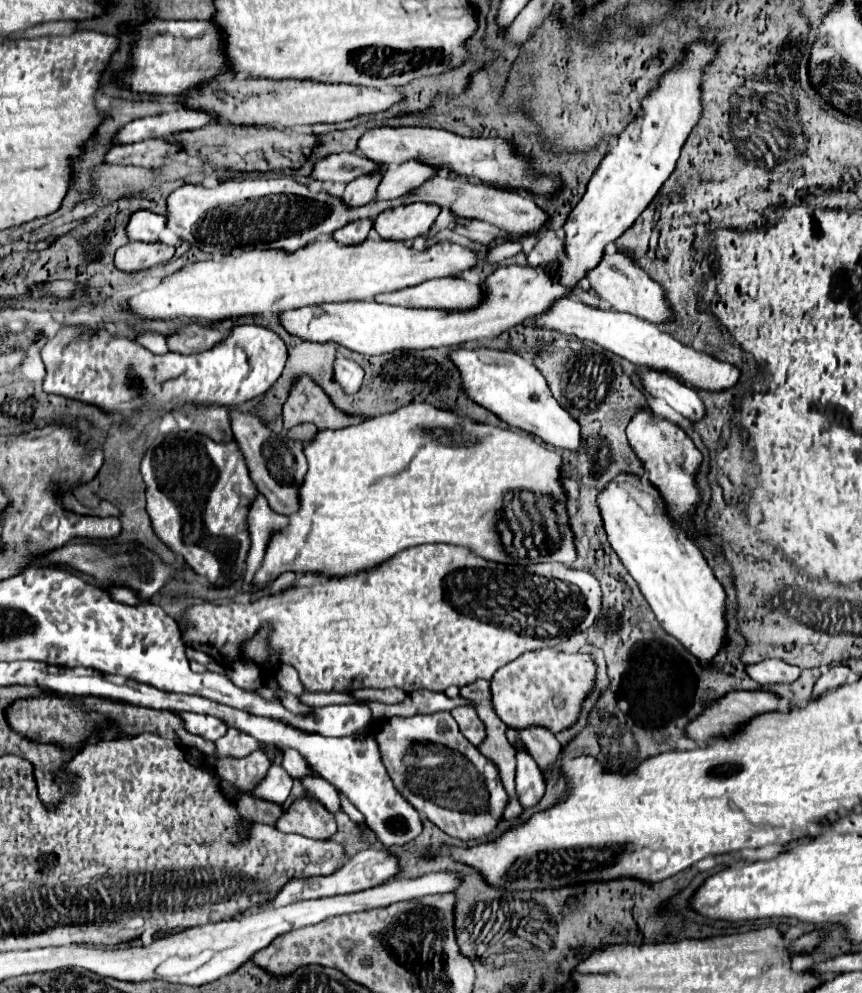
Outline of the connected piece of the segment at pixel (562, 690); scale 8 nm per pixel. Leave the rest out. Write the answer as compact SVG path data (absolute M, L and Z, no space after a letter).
M550 648L526 652L500 668L492 678L490 688L496 714L508 724L508 728L540 724L556 734L576 720L580 704L594 684L594 672L596 666L588 654L564 654Z

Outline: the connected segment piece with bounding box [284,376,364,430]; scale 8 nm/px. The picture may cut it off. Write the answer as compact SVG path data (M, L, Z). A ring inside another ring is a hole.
M300 378L290 398L284 404L284 428L292 428L298 422L312 422L318 428L344 428L344 424L356 424L364 418L352 420L344 416L340 410L332 408L332 402L324 394L320 386L316 386L310 378Z

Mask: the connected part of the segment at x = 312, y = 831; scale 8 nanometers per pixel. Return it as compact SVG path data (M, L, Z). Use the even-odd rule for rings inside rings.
M306 796L284 812L276 828L280 832L294 832L312 840L328 840L336 832L336 822L318 800Z

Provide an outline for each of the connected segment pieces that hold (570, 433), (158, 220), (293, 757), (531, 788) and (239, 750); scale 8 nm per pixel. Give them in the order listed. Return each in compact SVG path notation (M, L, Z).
M462 348L458 352L452 352L452 360L460 368L468 396L472 396L472 400L476 400L480 406L488 408L510 426L538 436L558 450L580 452L584 442L582 426L566 408L556 402L544 376L530 360L512 352L490 348Z
M140 210L128 222L128 238L138 242L158 242L160 232L166 228L166 218L156 212Z
M284 752L284 762L282 768L292 776L292 778L300 778L304 774L312 774L308 772L308 764L304 764L304 760L300 760L298 752Z
M516 748L516 794L524 808L534 806L544 794L544 774L526 748Z
M228 728L228 732L216 742L216 754L218 756L248 756L256 748L262 748L266 744L258 742L256 738L248 736L246 732L240 732L236 728Z

